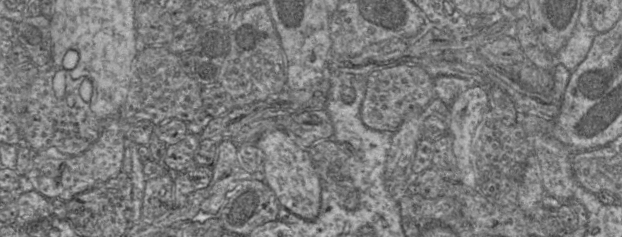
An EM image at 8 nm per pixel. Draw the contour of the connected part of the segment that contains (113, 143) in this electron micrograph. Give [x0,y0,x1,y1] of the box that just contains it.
[23,116,124,201]

